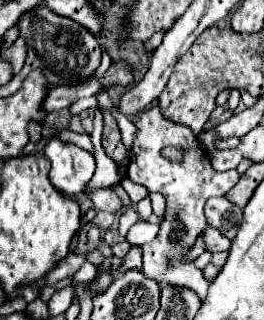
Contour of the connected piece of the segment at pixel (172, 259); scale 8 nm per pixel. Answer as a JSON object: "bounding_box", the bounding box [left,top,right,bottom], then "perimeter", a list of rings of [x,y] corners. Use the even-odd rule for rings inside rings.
{"bounding_box":[127,105,239,297],"perimeter":[[[157,105],[141,111],[135,117],[137,135],[133,139],[131,147],[131,163],[127,167],[127,177],[133,183],[143,185],[149,193],[161,193],[167,199],[167,211],[161,221],[161,229],[157,237],[149,245],[141,245],[143,251],[143,273],[147,277],[153,277],[155,281],[169,281],[169,285],[193,285],[193,291],[199,293],[199,297],[205,297],[209,281],[205,281],[203,271],[197,269],[193,263],[183,263],[181,255],[195,243],[201,229],[207,227],[203,205],[209,197],[223,197],[227,191],[239,181],[237,171],[217,173],[211,167],[209,155],[205,149],[201,149],[197,137],[191,133],[189,127],[181,127],[177,123],[167,121],[161,117],[161,111]],[[165,147],[177,147],[183,151],[181,161],[171,161],[161,155]]]}

